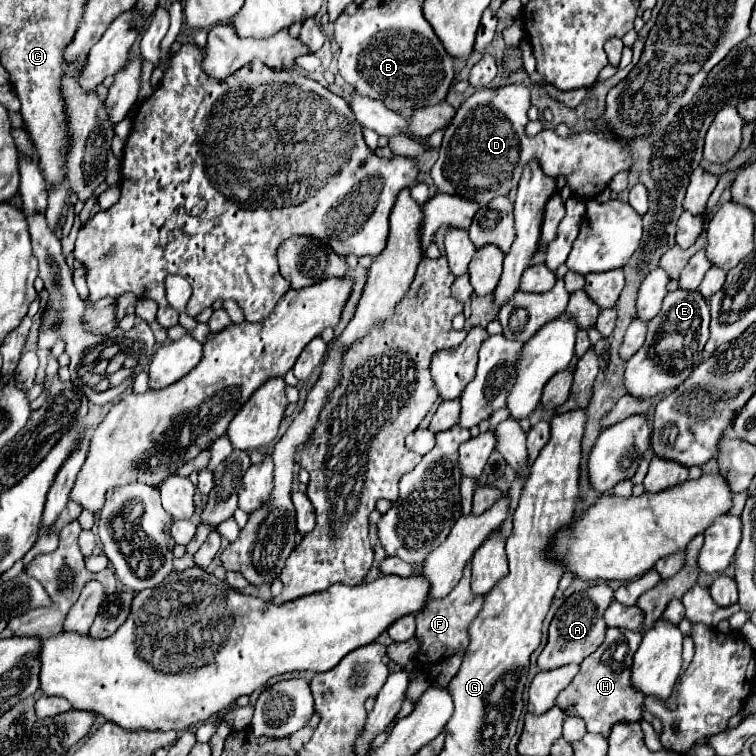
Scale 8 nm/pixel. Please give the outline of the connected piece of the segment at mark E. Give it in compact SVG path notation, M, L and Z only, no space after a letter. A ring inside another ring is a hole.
M677 289L677 291L671 291L667 293L667 297L663 299L663 307L661 311L647 323L647 339L645 343L641 345L641 351L637 351L627 363L625 363L625 375L623 375L623 385L627 389L629 395L637 397L637 399L649 399L649 397L659 397L663 395L665 391L671 391L671 389L677 389L691 373L693 369L703 361L703 347L709 339L709 305L707 301L699 295L699 291L683 291L683 289ZM669 333L679 333L683 335L683 349L679 353L665 353L661 355L661 359L657 359L655 355L655 347L657 343L669 335Z

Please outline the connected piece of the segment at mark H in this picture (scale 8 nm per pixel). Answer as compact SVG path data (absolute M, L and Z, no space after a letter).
M607 629L607 637L593 655L589 655L573 681L559 693L557 707L567 715L577 715L585 721L589 733L609 737L609 731L619 721L641 721L641 699L631 691L631 655L639 647L641 631L629 629Z

